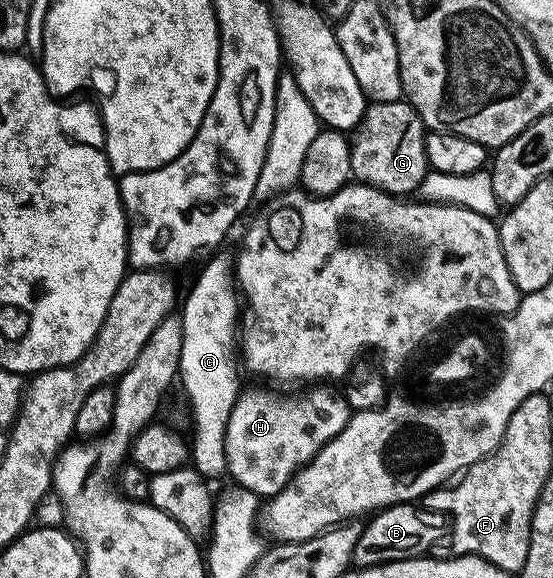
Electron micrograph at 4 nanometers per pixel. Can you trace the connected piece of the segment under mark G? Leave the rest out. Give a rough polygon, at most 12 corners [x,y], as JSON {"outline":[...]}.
{"outline":[[406,100],[368,104],[350,138],[354,180],[414,194],[429,170]]}

